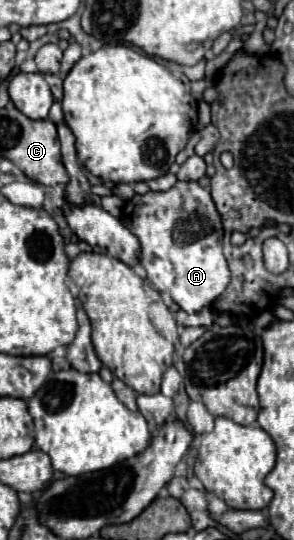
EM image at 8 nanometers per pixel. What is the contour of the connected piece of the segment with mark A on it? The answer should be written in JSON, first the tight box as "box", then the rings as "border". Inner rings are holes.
{"box":[120,181,230,313],"border":[[[178,181],[168,191],[148,191],[146,195],[134,195],[124,203],[120,221],[138,237],[140,241],[140,265],[146,269],[148,281],[162,293],[168,293],[180,309],[186,313],[196,313],[208,307],[230,283],[230,269],[222,253],[222,221],[212,201],[210,189],[194,181]]]}

